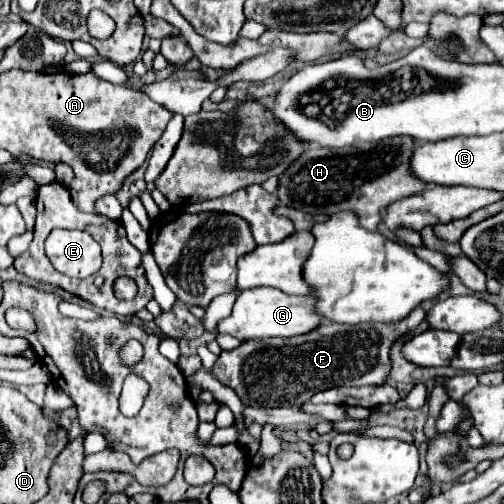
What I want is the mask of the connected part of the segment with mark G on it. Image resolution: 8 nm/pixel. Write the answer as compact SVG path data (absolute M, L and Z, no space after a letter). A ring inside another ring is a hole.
M256 287L242 291L234 303L232 315L218 323L218 333L230 333L240 341L250 337L294 337L314 331L322 323L322 317L316 315L316 299L310 295L286 295L274 287Z

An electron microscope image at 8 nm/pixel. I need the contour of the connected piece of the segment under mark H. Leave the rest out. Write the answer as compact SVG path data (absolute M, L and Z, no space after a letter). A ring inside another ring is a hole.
M394 137L378 143L364 143L360 147L342 147L338 151L310 147L310 151L298 157L286 173L280 175L278 199L280 203L302 209L310 215L356 211L362 227L376 231L388 205L428 187L410 171L410 155L414 155L414 145L416 141L410 137Z

